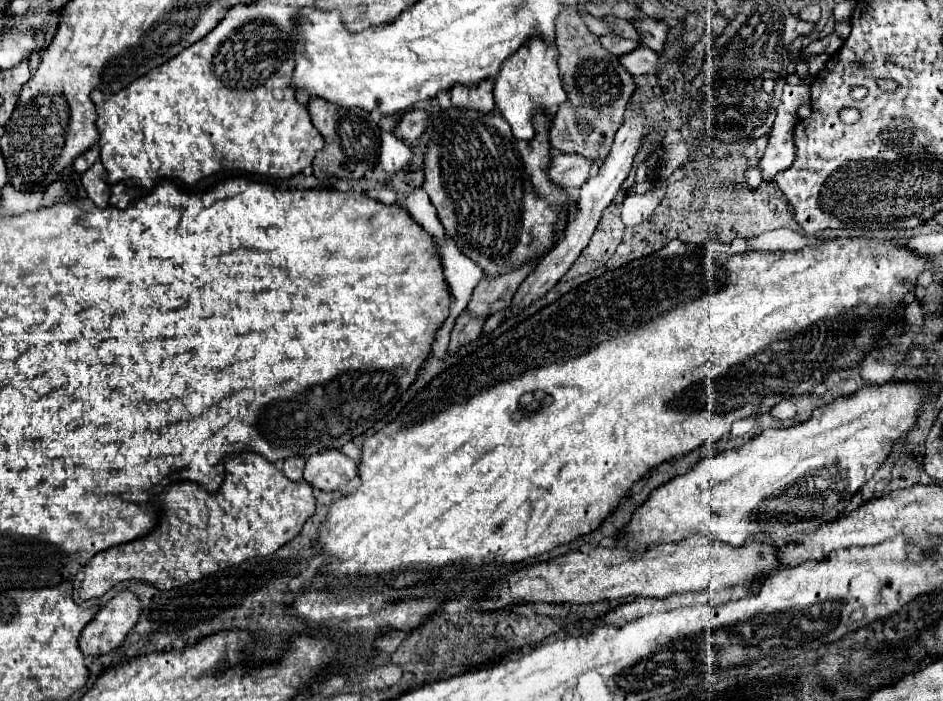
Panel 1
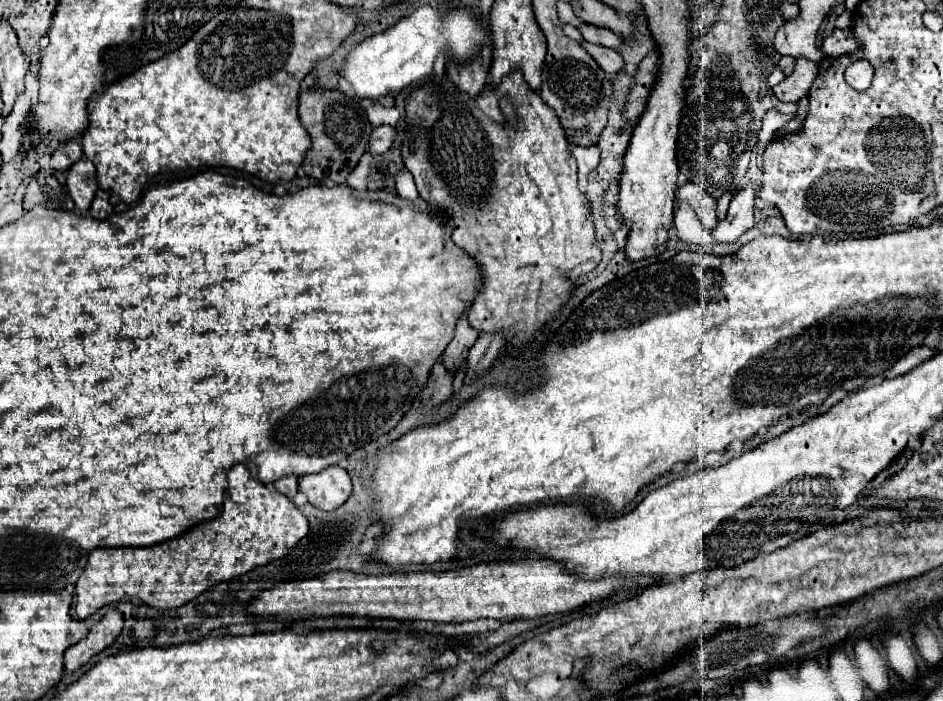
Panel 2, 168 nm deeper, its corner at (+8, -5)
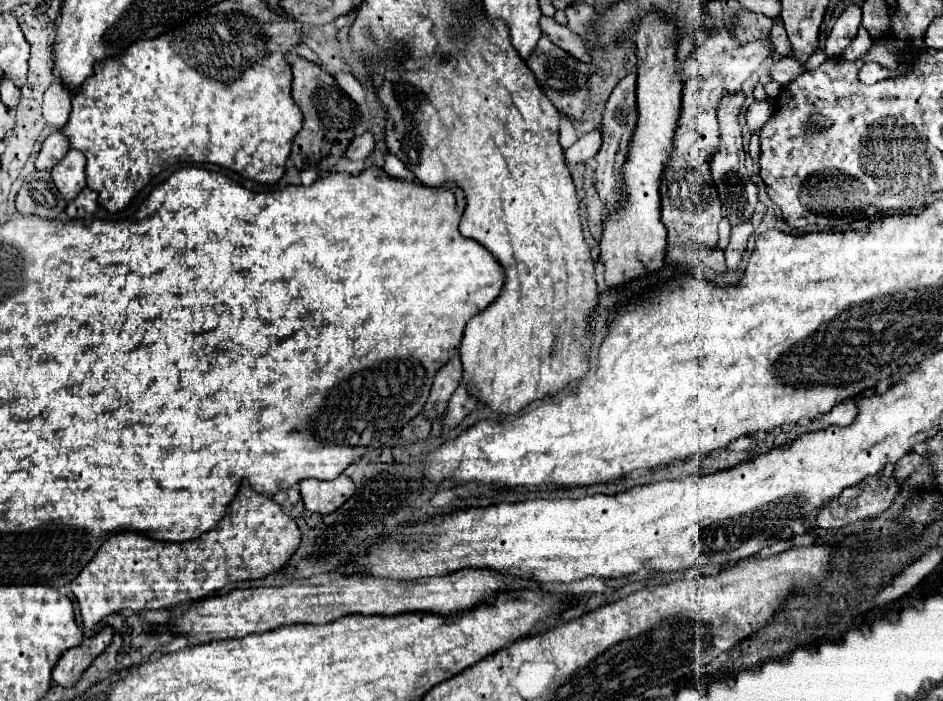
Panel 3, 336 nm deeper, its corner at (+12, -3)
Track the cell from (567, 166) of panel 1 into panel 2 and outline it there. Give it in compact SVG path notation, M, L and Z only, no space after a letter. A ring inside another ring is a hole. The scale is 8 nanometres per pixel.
M577 145L577 147L571 147L571 153L579 165L579 181L581 181L581 185L585 185L589 171L593 171L599 163L599 147L597 145L589 145L589 147Z

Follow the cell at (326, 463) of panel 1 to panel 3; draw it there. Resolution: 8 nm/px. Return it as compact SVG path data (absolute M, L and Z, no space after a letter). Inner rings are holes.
M343 473L331 481L303 479L299 483L299 491L305 507L313 513L323 513L323 515L343 505L353 495L353 489L355 489L353 481Z

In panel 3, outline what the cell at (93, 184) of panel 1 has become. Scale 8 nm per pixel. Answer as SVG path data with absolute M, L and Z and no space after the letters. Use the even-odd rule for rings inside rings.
M71 149L53 169L51 179L65 201L73 201L85 187L85 155Z

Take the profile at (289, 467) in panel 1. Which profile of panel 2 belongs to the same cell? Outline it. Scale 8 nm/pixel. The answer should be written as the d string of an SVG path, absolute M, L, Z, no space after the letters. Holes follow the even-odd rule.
M289 475L289 477L285 477L285 479L279 479L277 483L275 483L275 489L281 493L281 495L285 495L287 499L291 499L293 501L293 497L297 495L297 477L295 475Z

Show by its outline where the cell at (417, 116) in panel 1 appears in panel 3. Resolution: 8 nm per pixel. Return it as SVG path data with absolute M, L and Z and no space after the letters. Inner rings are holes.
M365 131L365 133L357 135L357 137L351 141L345 157L347 157L347 159L353 159L353 161L355 161L355 159L365 159L365 157L371 155L373 149L375 149L375 137L373 137L371 131Z

